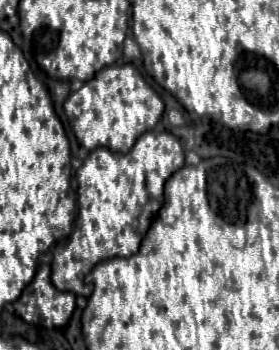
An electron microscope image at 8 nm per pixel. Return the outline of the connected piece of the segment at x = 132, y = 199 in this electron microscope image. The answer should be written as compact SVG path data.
M147 131L147 133L143 133L137 139L137 143L133 145L133 149L125 155L109 151L105 147L93 149L75 173L77 183L79 183L79 189L77 189L79 215L77 215L73 233L75 233L77 241L59 241L53 247L53 263L51 263L53 285L59 291L69 291L69 293L75 293L75 295L89 297L91 287L85 289L83 279L89 275L93 265L97 265L103 259L129 257L129 255L137 253L137 249L141 245L141 237L147 233L153 217L157 215L157 211L163 205L163 185L177 169L181 169L181 165L185 165L183 147L181 147L179 139L169 131Z

